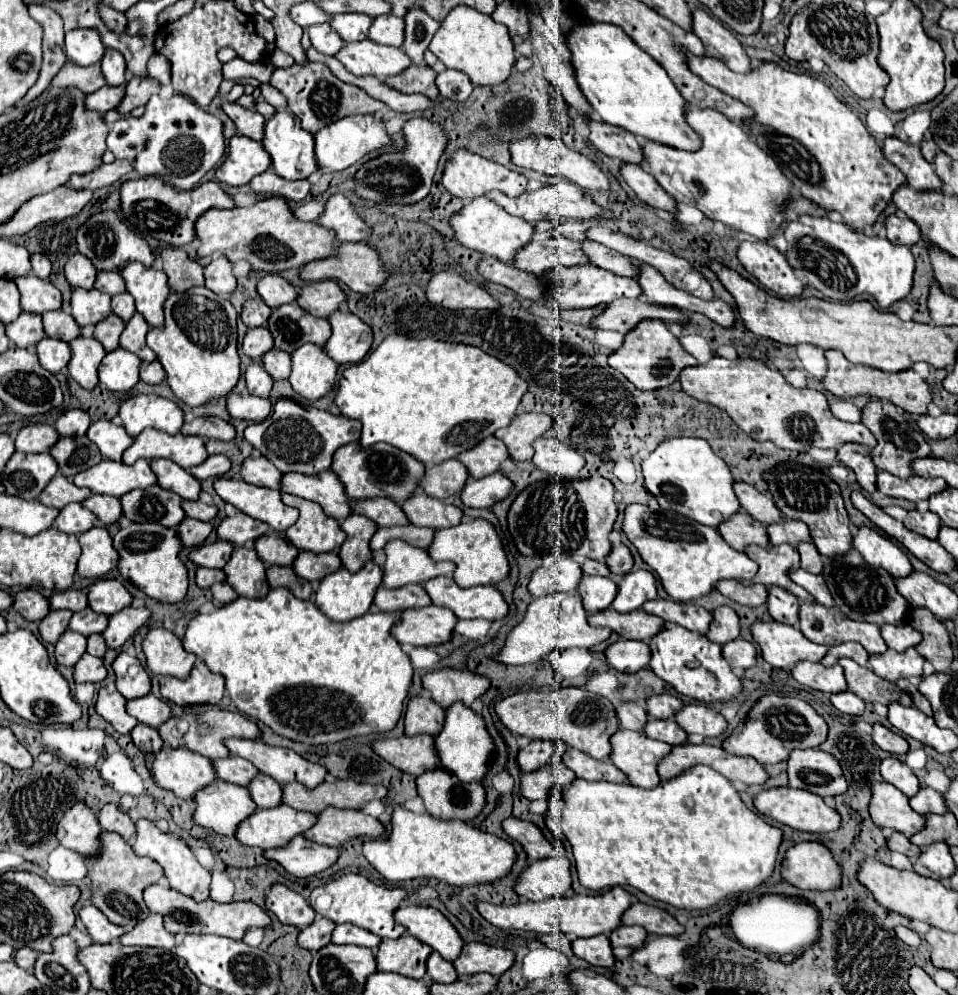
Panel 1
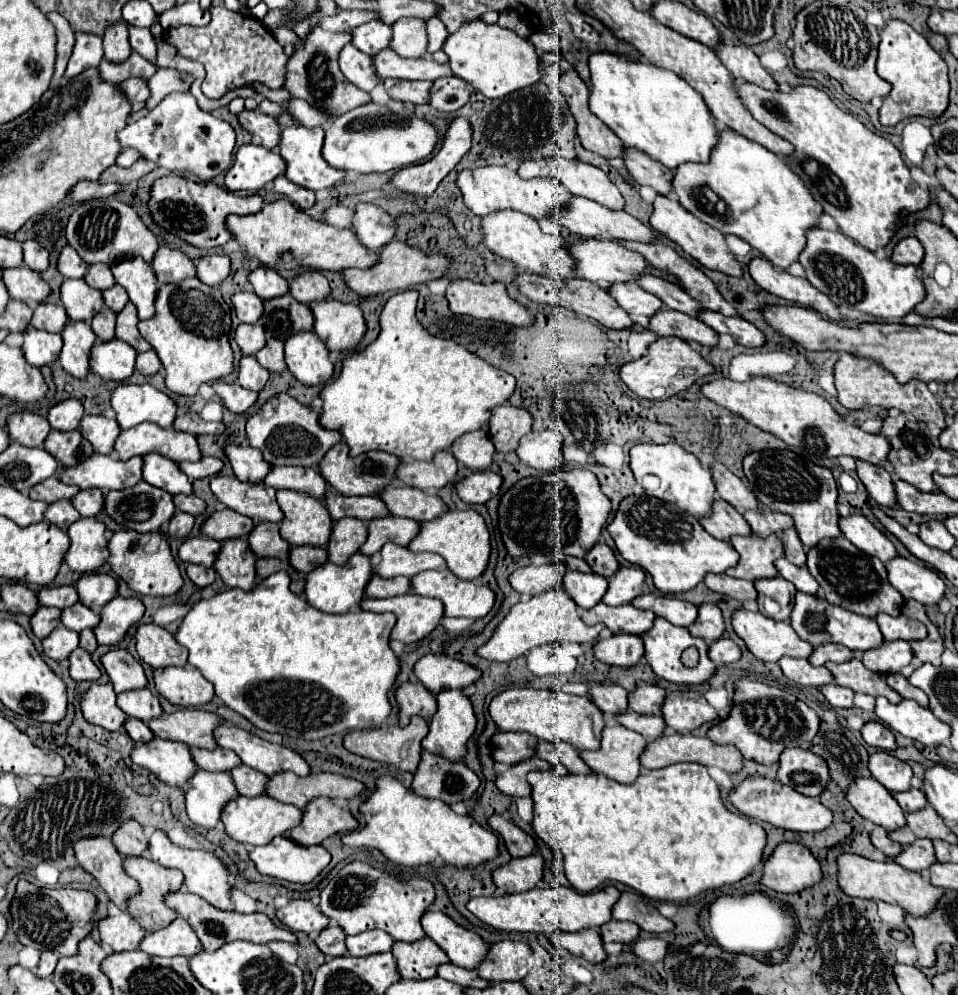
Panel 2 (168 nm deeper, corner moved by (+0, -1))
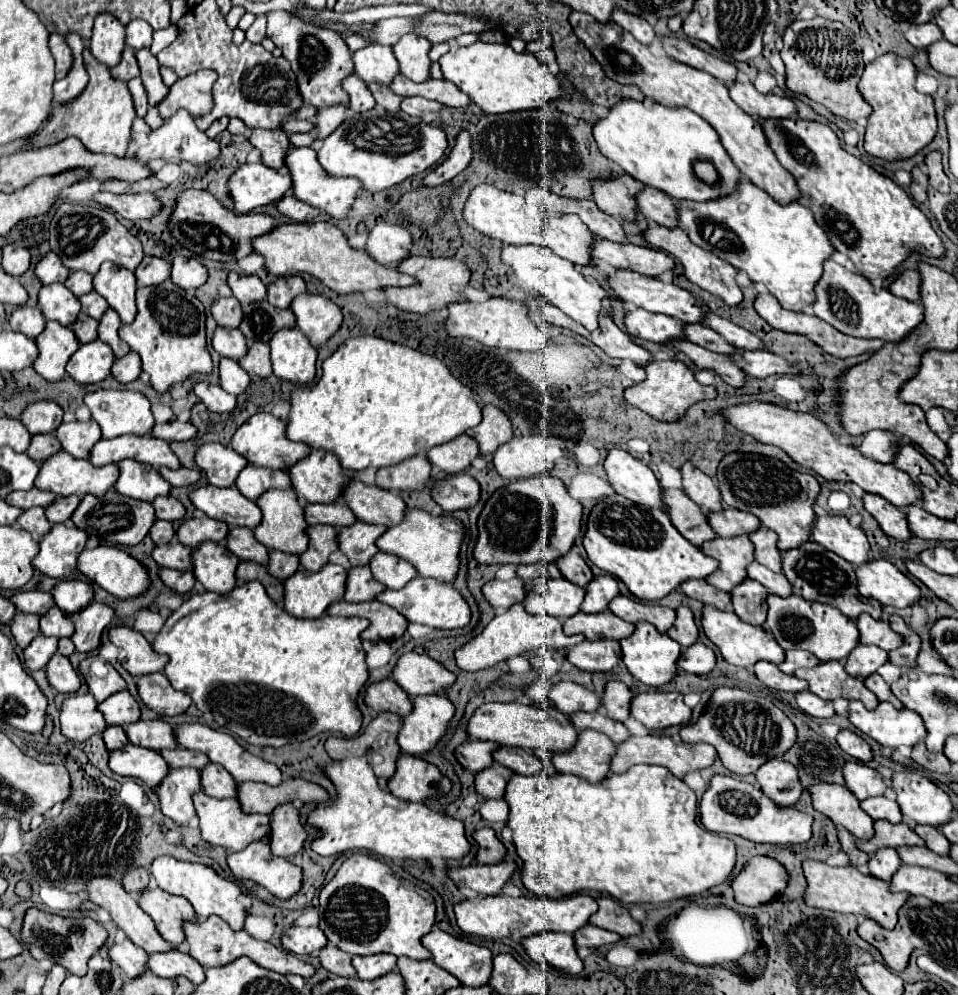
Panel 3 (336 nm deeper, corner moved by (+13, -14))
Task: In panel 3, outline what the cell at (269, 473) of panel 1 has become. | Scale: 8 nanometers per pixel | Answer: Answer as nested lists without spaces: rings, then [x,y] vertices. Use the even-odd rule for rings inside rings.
[[[205,443],[195,451],[195,463],[207,475],[207,481],[215,487],[233,487],[239,471],[247,461],[231,447],[221,443]]]

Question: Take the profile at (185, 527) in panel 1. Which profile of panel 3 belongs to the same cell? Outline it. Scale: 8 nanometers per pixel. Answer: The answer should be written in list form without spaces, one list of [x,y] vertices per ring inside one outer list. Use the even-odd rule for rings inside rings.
[[[155,521],[151,531],[149,531],[151,539],[157,543],[157,545],[163,545],[163,543],[169,543],[173,541],[173,535],[175,535],[175,529],[169,521]]]

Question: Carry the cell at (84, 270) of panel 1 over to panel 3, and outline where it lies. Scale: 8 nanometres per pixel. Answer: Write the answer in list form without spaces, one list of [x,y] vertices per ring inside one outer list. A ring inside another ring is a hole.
[[[49,251],[37,265],[35,265],[35,275],[39,277],[39,281],[43,285],[49,285],[49,283],[63,283],[69,275],[69,269],[65,269],[65,265],[61,263],[61,259]]]

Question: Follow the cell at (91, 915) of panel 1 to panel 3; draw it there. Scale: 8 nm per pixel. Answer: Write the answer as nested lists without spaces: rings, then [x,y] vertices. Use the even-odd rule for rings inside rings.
[[[125,939],[123,943],[115,943],[109,949],[109,955],[111,961],[119,965],[129,979],[135,979],[135,975],[143,975],[145,971],[149,971],[149,967],[145,967],[145,963],[149,961],[149,953],[133,945],[129,939]]]

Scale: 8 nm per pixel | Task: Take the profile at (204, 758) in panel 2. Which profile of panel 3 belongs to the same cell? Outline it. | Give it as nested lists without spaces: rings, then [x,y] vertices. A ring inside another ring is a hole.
[[[165,749],[159,751],[161,757],[167,761],[169,767],[195,767],[201,769],[209,763],[209,759],[201,751],[189,751],[189,749]]]

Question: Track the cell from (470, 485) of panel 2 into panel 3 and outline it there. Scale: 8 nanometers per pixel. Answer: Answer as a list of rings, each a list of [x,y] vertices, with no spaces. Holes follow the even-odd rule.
[[[457,473],[433,485],[431,497],[443,511],[469,509],[479,501],[479,483],[469,473]]]

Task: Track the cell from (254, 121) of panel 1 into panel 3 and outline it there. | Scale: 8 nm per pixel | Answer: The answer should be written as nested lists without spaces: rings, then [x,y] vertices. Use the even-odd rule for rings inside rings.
[[[253,129],[253,135],[249,139],[261,153],[263,153],[263,163],[271,169],[281,169],[285,167],[285,151],[289,151],[291,141],[289,135],[283,129]]]

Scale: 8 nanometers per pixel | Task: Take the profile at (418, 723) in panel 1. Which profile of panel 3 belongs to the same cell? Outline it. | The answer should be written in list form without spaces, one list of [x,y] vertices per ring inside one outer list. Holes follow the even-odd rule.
[[[383,679],[379,683],[371,683],[365,689],[363,701],[375,713],[391,711],[391,713],[397,713],[399,717],[405,717],[407,713],[413,711],[413,703],[411,703],[409,695],[393,679]]]

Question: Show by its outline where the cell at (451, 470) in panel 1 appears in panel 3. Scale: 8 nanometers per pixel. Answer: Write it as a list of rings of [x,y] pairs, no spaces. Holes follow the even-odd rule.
[[[413,455],[413,459],[405,459],[405,463],[397,463],[393,467],[381,467],[377,471],[377,487],[399,493],[403,489],[417,491],[423,489],[431,473],[431,463],[427,455]]]

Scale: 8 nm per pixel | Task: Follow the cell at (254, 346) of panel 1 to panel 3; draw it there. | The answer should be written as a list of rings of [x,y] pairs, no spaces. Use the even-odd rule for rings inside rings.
[[[217,327],[213,333],[213,339],[211,339],[211,345],[219,355],[235,359],[235,361],[239,361],[241,355],[245,355],[245,351],[247,351],[245,337],[239,329]]]

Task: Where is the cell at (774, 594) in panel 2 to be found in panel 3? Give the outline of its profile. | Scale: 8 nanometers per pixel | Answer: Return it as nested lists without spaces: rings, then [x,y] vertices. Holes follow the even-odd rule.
[[[753,579],[741,581],[731,591],[733,611],[745,623],[751,623],[751,625],[763,625],[765,623],[765,615],[767,615],[765,599],[767,599],[767,589]]]

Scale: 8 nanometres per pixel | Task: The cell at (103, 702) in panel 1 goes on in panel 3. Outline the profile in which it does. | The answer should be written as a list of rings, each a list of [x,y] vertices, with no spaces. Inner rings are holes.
[[[91,693],[71,695],[61,707],[61,733],[71,741],[87,741],[107,727]]]

